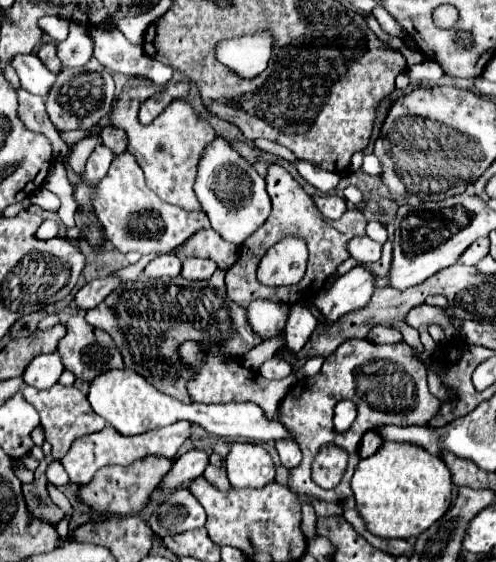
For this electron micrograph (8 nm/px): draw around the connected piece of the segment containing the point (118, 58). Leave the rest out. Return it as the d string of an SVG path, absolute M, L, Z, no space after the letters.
M97 25L89 27L89 31L95 43L95 59L111 71L145 77L155 85L165 85L173 77L173 69L169 65L147 57L143 45L129 43L119 29L111 25Z

